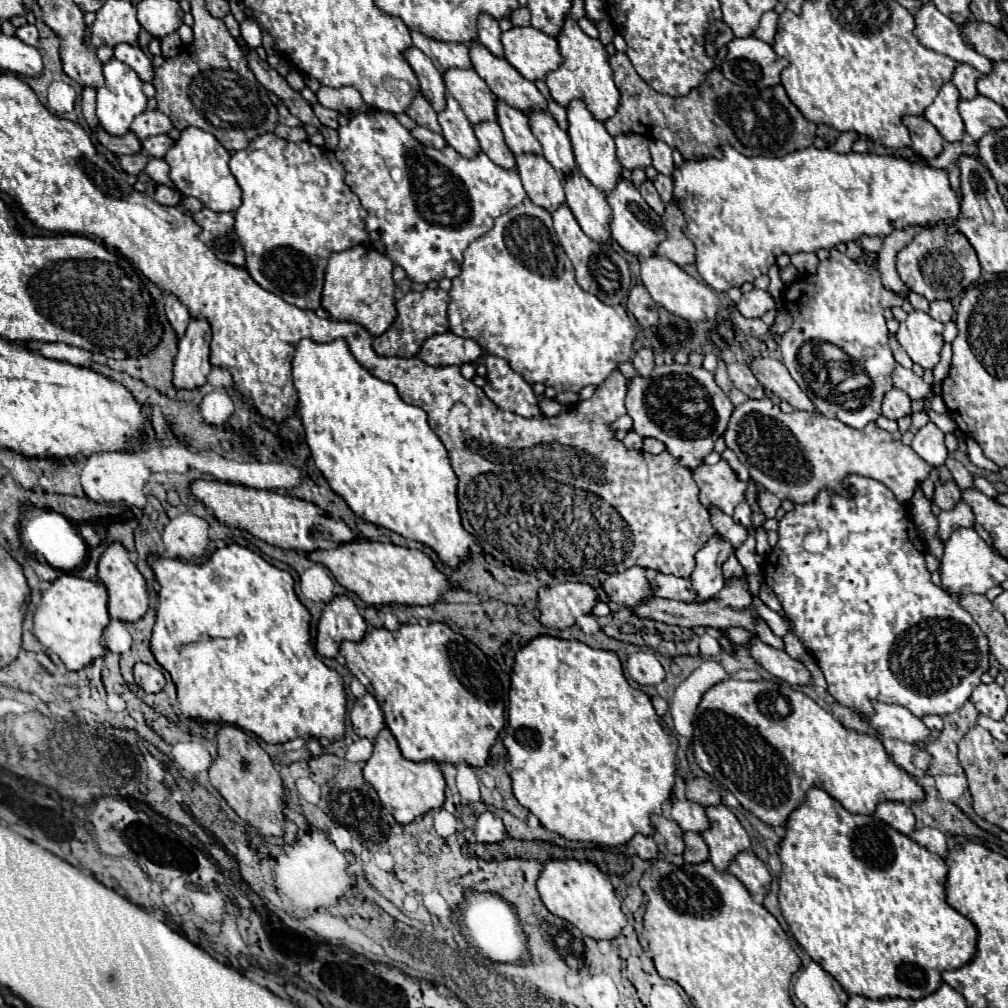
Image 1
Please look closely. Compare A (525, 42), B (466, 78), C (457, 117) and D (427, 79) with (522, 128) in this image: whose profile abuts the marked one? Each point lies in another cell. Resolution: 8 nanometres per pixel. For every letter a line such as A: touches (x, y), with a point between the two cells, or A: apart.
A: apart
B: touches (495, 109)
C: apart
D: apart

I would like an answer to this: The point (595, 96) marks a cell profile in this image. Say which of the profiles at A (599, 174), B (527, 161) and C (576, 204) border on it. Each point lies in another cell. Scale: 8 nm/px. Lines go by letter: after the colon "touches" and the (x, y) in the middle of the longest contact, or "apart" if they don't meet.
A: touches (587, 107)
B: apart
C: apart

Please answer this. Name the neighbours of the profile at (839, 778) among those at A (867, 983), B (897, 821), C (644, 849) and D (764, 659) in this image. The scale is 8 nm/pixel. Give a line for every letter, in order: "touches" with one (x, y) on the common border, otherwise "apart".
A: touches (832, 798)
B: touches (890, 800)
C: apart
D: touches (781, 681)

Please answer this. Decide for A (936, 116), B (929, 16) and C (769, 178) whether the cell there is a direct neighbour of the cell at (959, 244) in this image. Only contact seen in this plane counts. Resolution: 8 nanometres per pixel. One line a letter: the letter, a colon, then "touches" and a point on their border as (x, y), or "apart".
A: apart
B: apart
C: touches (944, 224)

